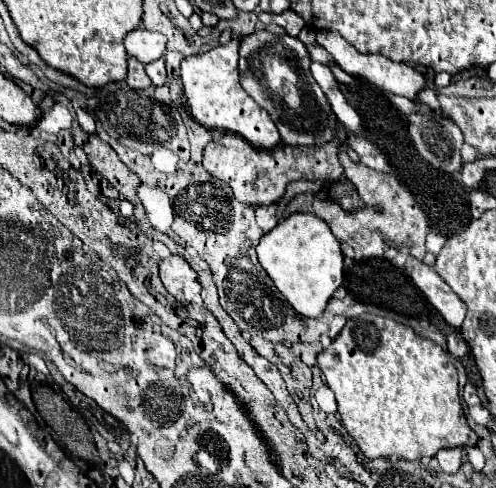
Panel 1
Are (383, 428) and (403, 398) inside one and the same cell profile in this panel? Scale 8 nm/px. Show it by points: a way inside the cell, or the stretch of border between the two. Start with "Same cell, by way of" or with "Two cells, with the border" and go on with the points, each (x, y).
Same cell, by way of (390, 420)

